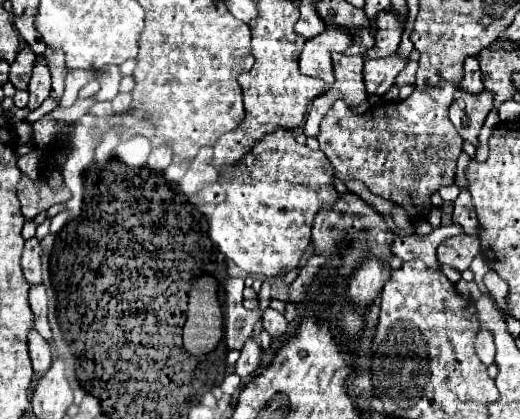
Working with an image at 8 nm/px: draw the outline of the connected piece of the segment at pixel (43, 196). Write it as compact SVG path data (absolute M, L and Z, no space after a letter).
M23 176L19 182L19 200L21 200L21 212L25 218L35 218L39 212L49 210L57 202L67 202L71 198L71 192L67 188L53 190L45 184L43 178L39 178L35 184Z

